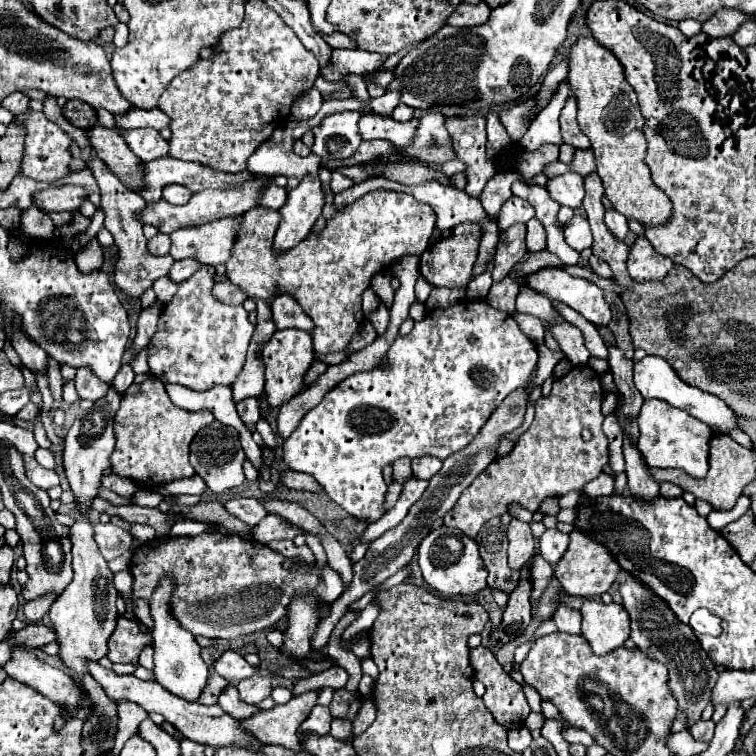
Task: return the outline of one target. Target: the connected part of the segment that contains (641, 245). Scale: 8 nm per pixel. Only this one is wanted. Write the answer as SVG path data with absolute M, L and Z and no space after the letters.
M637 238L633 246L629 248L627 258L627 272L631 280L635 282L647 282L647 280L661 280L665 274L673 268L673 262L669 258L657 254L653 246L649 246L647 238Z

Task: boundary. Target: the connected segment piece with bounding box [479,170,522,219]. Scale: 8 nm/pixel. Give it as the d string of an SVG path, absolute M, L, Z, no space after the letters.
M497 172L485 185L479 200L487 214L497 219L502 205L513 196L511 194L511 184L521 182L521 174L517 172Z

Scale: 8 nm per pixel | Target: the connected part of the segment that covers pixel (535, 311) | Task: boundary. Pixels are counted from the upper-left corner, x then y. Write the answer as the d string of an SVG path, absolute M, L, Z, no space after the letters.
M521 288L519 296L517 296L517 312L539 316L545 322L549 322L549 320L563 322L563 318L553 308L553 304L549 302L549 298L541 296L541 294L533 294L531 290L525 290L525 288Z

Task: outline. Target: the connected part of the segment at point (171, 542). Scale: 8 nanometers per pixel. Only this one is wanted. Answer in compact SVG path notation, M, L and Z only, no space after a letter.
M201 534L195 538L175 538L175 536L161 536L153 538L147 544L141 544L131 558L129 572L133 576L133 600L145 600L149 602L155 588L159 586L159 580L171 578L173 580L173 594L169 600L171 614L179 620L179 624L189 630L193 636L207 636L207 638L241 638L253 632L261 632L277 624L281 618L287 616L289 606L293 602L293 596L301 594L315 594L317 602L321 606L331 606L341 594L341 578L333 574L331 568L317 570L315 564L311 566L309 574L289 574L289 570L283 568L283 558L279 552L273 552L269 546L247 542L241 538L213 538L213 534Z

